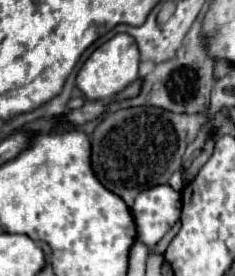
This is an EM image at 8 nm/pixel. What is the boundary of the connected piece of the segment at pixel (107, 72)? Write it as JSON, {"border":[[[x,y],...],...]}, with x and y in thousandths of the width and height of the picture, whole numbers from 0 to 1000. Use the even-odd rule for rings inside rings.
{"border":[[[489,123],[472,145],[455,145],[438,167],[421,167],[370,210],[370,225],[345,239],[345,254],[328,268],[328,319],[387,370],[464,362],[464,355],[515,341],[549,304],[566,304],[583,290],[583,246],[591,246],[591,181],[583,181],[574,145],[549,123]]]}

